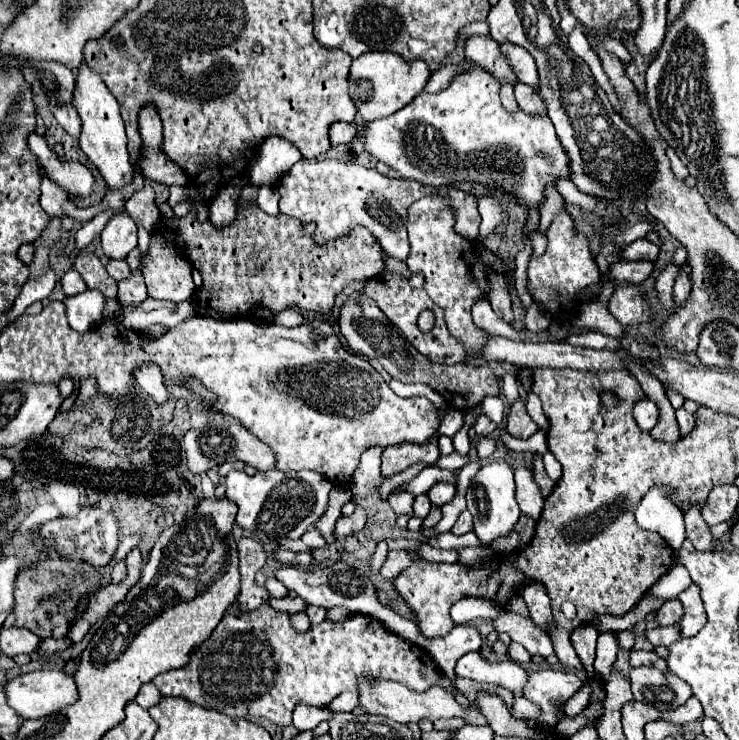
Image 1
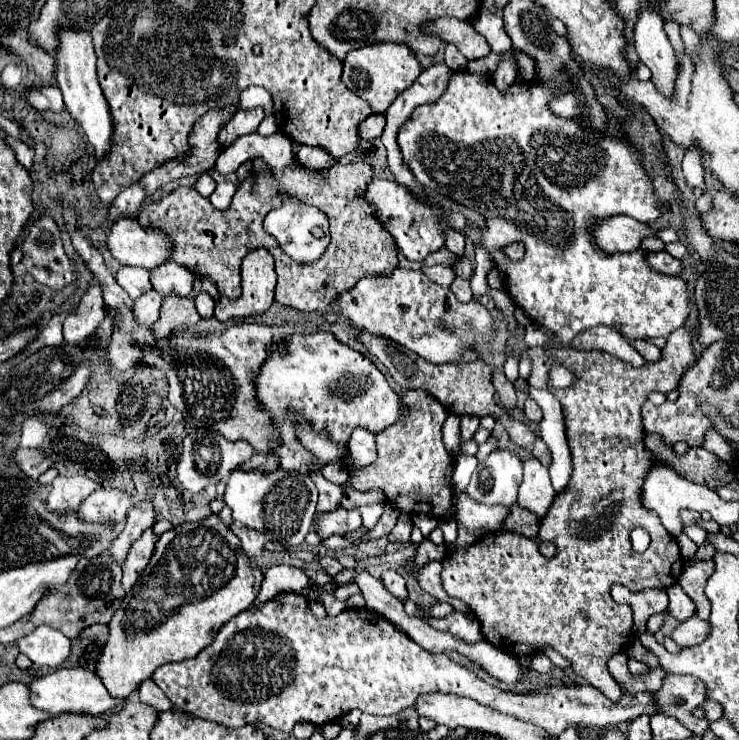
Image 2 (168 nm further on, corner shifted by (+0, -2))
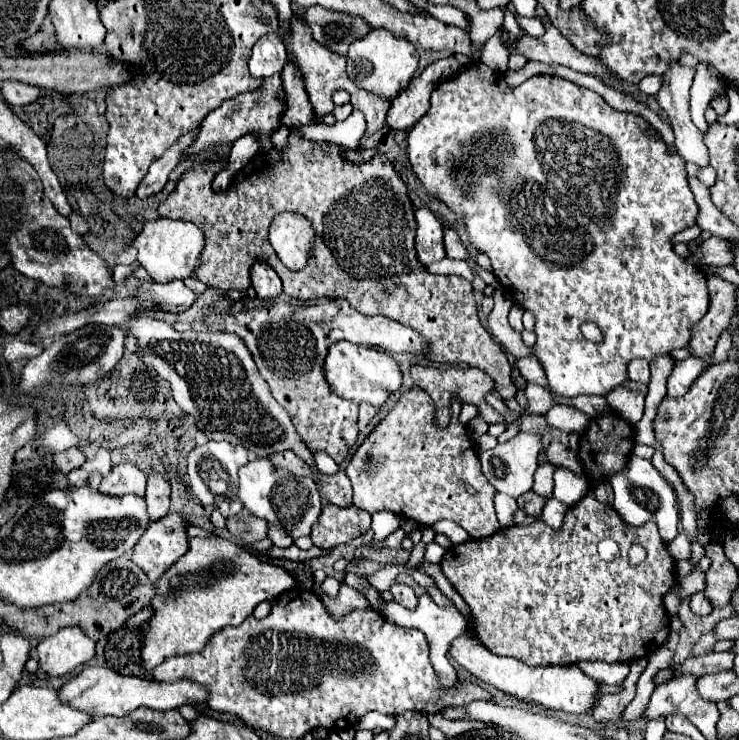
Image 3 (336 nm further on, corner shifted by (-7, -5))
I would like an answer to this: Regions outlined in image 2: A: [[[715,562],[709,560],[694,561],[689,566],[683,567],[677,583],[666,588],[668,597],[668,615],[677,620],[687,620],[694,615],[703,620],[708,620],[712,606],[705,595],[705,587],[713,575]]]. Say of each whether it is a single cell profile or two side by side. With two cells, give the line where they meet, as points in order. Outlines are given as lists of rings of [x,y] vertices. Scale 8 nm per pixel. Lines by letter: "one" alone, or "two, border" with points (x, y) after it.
A: two, border (677, 583), (694, 603), (696, 614)

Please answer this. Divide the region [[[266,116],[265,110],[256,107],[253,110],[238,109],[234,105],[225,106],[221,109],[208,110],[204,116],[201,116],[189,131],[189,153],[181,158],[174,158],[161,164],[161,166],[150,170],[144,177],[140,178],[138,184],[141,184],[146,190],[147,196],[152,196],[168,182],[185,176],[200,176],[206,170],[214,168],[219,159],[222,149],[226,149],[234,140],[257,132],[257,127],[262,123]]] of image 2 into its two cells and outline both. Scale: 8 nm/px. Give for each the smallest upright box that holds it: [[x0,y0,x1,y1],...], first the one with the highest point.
[[138,105,238,196],[218,107,266,149]]

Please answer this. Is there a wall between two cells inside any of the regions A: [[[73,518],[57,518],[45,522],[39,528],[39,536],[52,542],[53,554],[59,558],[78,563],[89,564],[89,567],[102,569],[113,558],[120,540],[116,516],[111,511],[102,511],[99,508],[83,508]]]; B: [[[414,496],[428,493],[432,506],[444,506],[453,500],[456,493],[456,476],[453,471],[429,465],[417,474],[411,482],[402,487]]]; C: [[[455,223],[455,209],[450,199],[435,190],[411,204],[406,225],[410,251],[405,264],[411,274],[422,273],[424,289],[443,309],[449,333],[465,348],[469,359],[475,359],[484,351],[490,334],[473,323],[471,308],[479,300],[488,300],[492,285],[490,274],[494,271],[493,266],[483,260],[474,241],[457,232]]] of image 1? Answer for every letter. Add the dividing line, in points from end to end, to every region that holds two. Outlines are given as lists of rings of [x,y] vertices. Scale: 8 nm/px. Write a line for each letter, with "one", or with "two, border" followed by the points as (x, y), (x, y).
A: one
B: two, border (455, 485), (446, 481), (438, 481), (428, 492)
C: one

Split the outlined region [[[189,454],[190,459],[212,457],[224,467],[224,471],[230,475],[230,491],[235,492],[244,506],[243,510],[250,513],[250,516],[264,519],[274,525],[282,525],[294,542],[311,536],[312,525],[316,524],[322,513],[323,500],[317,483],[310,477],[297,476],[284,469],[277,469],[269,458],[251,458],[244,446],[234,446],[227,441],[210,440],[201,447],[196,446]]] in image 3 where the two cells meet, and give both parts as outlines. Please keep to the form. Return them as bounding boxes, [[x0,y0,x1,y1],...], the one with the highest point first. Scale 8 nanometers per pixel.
[[190,440,251,492],[235,458,323,542]]

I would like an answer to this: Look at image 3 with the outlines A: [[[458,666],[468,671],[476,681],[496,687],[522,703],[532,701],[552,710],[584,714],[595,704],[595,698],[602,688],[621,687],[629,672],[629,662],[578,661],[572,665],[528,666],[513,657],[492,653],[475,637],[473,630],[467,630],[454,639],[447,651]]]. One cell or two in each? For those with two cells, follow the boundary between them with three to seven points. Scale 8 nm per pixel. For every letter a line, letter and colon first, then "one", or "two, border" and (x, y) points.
A: two, border (573, 664), (593, 678), (600, 687)

